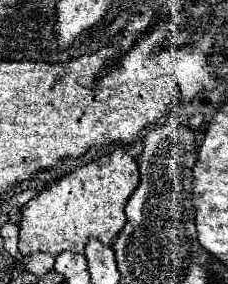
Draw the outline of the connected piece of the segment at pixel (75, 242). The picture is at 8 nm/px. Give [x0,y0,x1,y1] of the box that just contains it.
[20,150,138,258]

